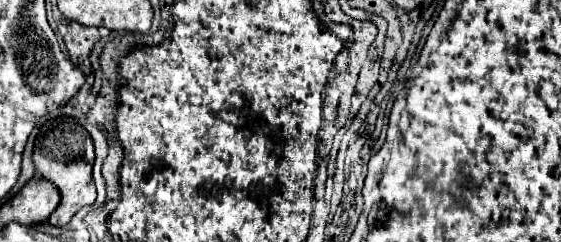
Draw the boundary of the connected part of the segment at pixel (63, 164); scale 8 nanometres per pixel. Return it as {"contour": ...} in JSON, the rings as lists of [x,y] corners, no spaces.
{"contour":[[[51,114],[39,128],[35,148],[33,148],[33,162],[37,172],[53,182],[59,192],[61,192],[61,204],[57,210],[49,216],[49,224],[53,226],[65,226],[77,210],[83,206],[91,206],[95,202],[95,184],[91,178],[91,168],[93,168],[95,152],[93,152],[93,140],[89,132],[83,128],[83,124],[73,118],[71,114]]]}

